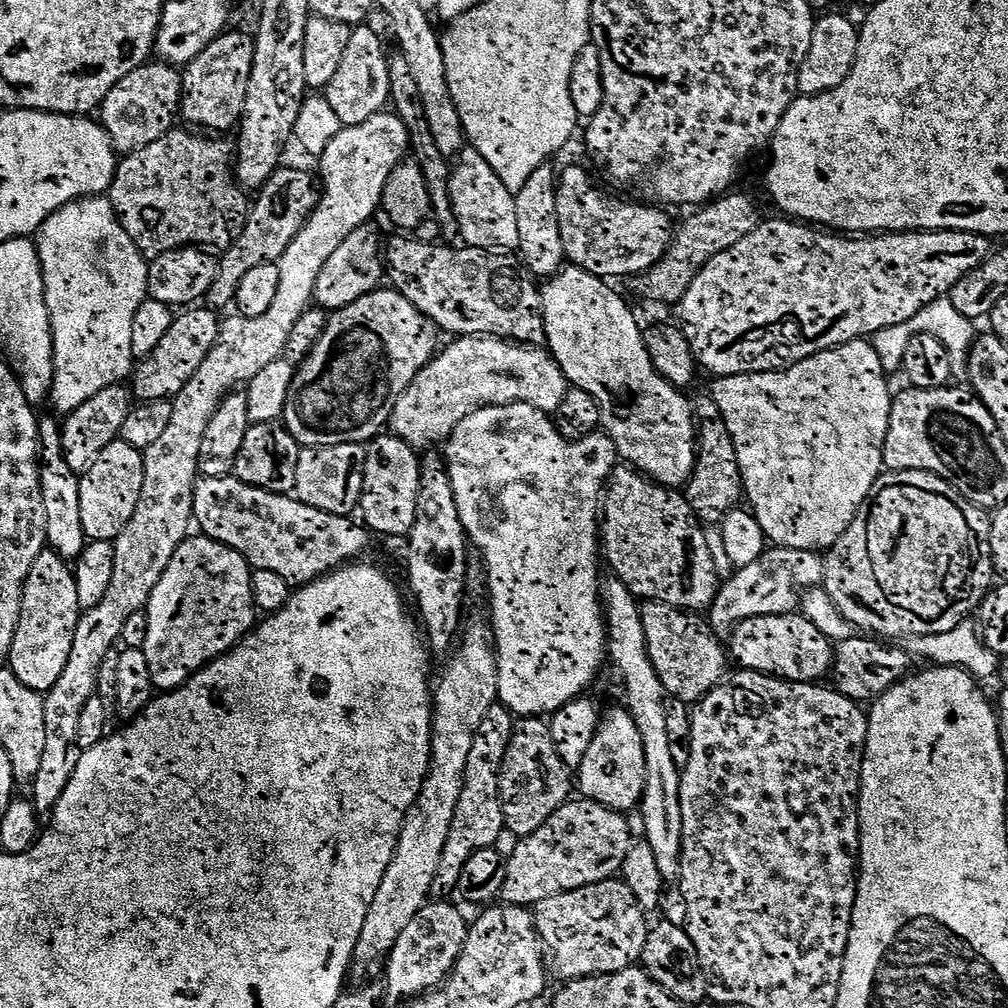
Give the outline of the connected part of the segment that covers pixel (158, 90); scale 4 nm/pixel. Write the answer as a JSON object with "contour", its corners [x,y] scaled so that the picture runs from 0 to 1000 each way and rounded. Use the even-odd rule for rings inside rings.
{"contour":[[[155,62],[152,67],[149,66],[139,66],[121,77],[105,93],[100,104],[100,120],[116,148],[144,147],[147,143],[162,140],[162,135],[164,138],[172,130],[171,106],[174,108],[180,102],[180,72],[166,62]]]}

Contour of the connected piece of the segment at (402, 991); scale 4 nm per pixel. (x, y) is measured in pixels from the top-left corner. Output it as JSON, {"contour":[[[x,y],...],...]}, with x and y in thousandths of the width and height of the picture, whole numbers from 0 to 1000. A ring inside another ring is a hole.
{"contour":[[[422,896],[402,917],[397,929],[384,945],[385,984],[389,988],[412,990],[438,976],[443,965],[448,963],[460,926],[464,924],[465,914],[448,897]]]}

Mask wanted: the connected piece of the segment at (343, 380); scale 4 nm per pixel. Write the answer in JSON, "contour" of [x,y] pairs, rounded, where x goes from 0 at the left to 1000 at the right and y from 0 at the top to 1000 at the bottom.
{"contour":[[[385,284],[364,290],[342,306],[334,306],[324,314],[321,329],[291,368],[282,399],[280,421],[290,433],[310,433],[313,429],[345,429],[353,425],[369,409],[373,388],[383,383],[383,369],[392,361],[401,361],[405,371],[412,371],[427,360],[435,348],[435,326],[423,312],[419,312],[397,290]]]}

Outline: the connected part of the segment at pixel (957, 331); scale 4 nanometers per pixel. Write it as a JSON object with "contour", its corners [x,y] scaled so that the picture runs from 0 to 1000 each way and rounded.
{"contour":[[[933,295],[927,300],[920,302],[908,313],[900,316],[887,324],[877,324],[863,335],[865,346],[871,351],[872,358],[875,359],[876,367],[879,371],[892,370],[896,366],[898,355],[898,343],[902,336],[911,331],[923,331],[935,339],[942,353],[942,361],[945,374],[954,375],[959,372],[960,351],[964,345],[964,340],[968,334],[967,322],[959,317],[956,313],[947,308],[945,300],[941,295]]]}

